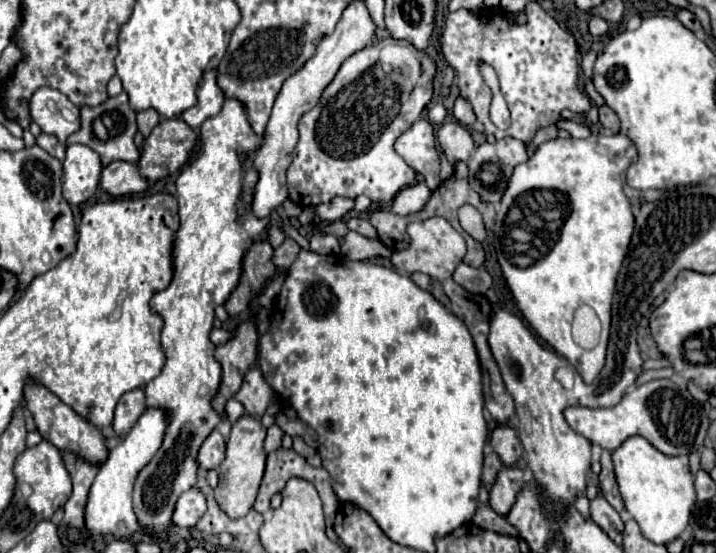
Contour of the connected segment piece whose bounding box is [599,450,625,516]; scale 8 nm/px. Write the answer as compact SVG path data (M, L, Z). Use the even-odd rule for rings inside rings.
M603 452L601 454L601 474L599 474L599 488L603 498L621 514L625 516L625 506L623 500L619 496L617 490L617 482L615 482L615 474L613 474L613 464L611 464L611 452Z

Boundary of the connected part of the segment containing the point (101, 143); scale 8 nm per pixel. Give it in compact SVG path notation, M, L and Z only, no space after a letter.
M121 92L115 98L107 98L103 104L95 108L81 108L81 128L69 136L67 144L85 144L97 154L101 154L103 166L113 160L137 160L137 146L133 142L133 136L137 132L137 112L129 106L129 98L125 92Z

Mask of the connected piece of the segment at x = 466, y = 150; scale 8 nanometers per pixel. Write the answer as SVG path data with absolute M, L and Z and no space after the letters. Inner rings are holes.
M447 122L443 124L439 130L437 130L437 140L439 140L439 146L443 148L447 160L453 164L457 160L463 160L467 162L475 144L473 144L473 138L471 138L471 132L459 124L459 122Z

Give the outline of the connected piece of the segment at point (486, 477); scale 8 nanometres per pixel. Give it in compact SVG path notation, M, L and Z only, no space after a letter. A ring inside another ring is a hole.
M491 452L491 454L485 456L485 462L483 462L483 482L485 482L487 488L491 488L497 472L501 468L503 468L503 462L501 462L501 458L495 452Z

